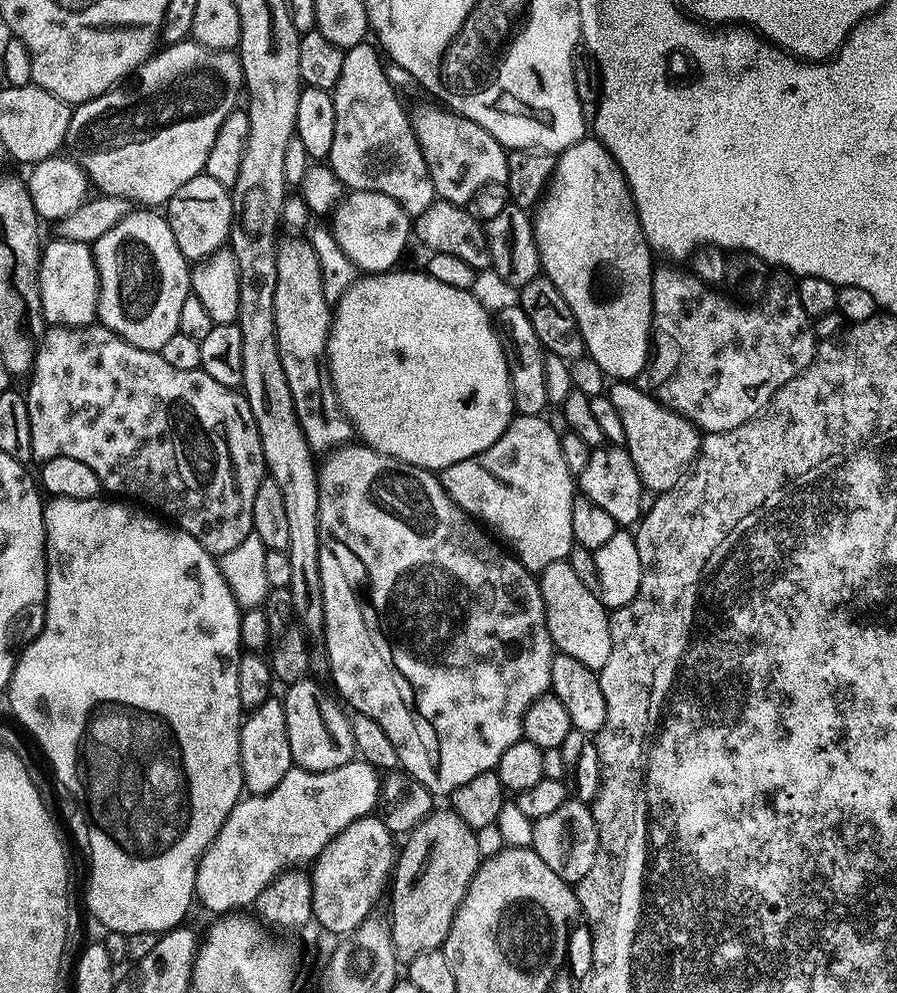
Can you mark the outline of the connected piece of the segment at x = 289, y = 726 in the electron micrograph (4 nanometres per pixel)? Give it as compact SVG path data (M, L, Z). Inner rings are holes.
M312 678L289 684L283 691L286 738L290 742L293 765L308 772L325 772L349 764L356 756L356 747L345 711L343 713Z

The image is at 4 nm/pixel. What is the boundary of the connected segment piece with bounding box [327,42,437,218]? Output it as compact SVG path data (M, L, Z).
M371 43L359 44L344 53L342 74L338 74L338 82L331 91L334 102L334 142L330 146L327 163L334 170L334 174L338 174L345 189L386 194L394 198L398 206L402 206L409 218L415 218L430 207L432 201L437 199L437 194L428 173L426 158L422 158L418 138L412 129L409 109L404 109L404 104L396 93L399 92L397 85L393 84L388 76L388 69L377 45Z

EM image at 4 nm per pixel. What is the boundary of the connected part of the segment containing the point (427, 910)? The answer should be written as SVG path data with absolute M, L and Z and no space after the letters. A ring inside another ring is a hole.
M434 810L430 815L423 820L417 828L412 829L411 832L407 833L406 839L408 840L404 844L404 849L399 849L398 855L394 860L394 875L390 880L390 894L392 890L392 912L390 911L390 923L392 925L392 941L396 947L399 959L401 961L407 962L413 960L418 954L423 952L429 952L435 948L443 949L444 939L446 934L450 930L450 922L454 918L456 913L456 908L462 902L462 898L466 894L466 890L470 886L470 882L474 878L476 869L480 867L480 861L482 855L479 852L478 842L476 841L476 833L470 826L466 826L466 822L462 822L462 818L458 818L458 814L451 810L445 810L445 812L440 812L440 810Z

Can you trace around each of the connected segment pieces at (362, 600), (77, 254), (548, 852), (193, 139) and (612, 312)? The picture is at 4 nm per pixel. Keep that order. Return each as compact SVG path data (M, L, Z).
M360 442L336 446L325 456L328 457L324 464L322 460L318 468L318 530L324 599L324 649L328 651L327 671L332 671L332 680L336 683L341 698L349 704L348 708L352 712L366 714L366 718L374 718L374 722L386 730L386 738L390 738L398 750L400 768L414 780L422 782L422 786L426 786L433 797L447 797L458 790L458 786L470 782L470 778L478 778L480 772L495 769L498 758L502 758L502 754L506 754L514 742L522 739L524 715L530 702L545 695L552 687L550 666L554 649L546 626L537 577L448 497L435 471L375 452Z
M49 239L40 253L40 305L44 311L44 319L49 325L58 328L84 328L97 319L96 303L100 293L98 270L93 249L82 242Z
M569 798L565 804L558 806L558 810L546 814L546 818L538 818L532 825L534 838L533 850L562 878L567 884L575 886L590 872L590 866L594 866L596 852L600 848L600 839L596 823L592 817L591 807L583 800Z
M189 38L180 41L178 44L169 44L161 47L159 52L140 65L138 69L140 81L137 82L136 88L117 86L111 88L109 92L102 93L98 98L87 100L84 104L75 105L72 108L68 133L64 139L64 148L66 149L67 155L84 172L89 185L97 193L106 196L117 196L122 200L127 200L129 205L132 206L167 205L168 200L174 194L178 194L178 190L182 190L182 186L186 186L186 182L190 182L190 178L201 175L206 166L206 157L210 155L210 146L214 146L214 137L218 135L218 126L222 126L222 122L226 122L226 114L237 111L238 104L236 104L236 99L239 96L241 99L242 96L244 71L240 65L239 55L235 51L223 52L222 50L210 50L206 46L202 46L196 43L195 40Z
M579 140L556 156L552 179L534 209L532 229L536 235L541 273L558 286L558 294L562 294L562 298L566 298L566 306L574 310L587 356L598 362L605 377L616 382L635 381L650 359L654 252L644 237L626 178L618 162L614 162L599 140Z

